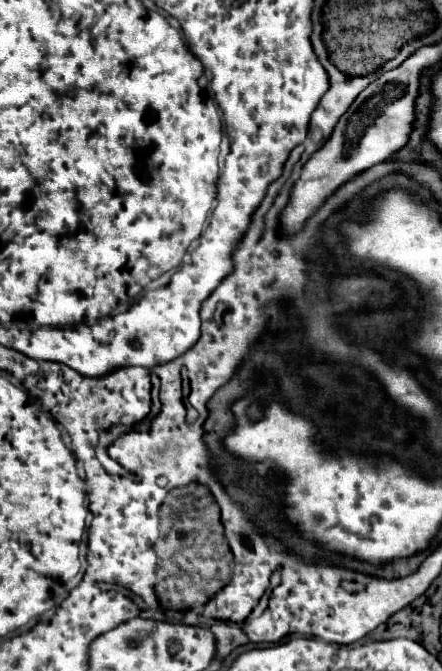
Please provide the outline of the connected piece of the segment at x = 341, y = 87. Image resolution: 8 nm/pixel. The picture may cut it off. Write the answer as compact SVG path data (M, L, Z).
M323 40L313 42L313 50L317 54L317 60L323 64L323 68L329 74L329 90L323 94L319 106L311 114L311 118L341 118L351 102L361 94L373 80L377 80L379 72L367 74L367 78L347 78L347 74L339 74L335 66L331 66L331 60L327 58L327 48L323 46Z

